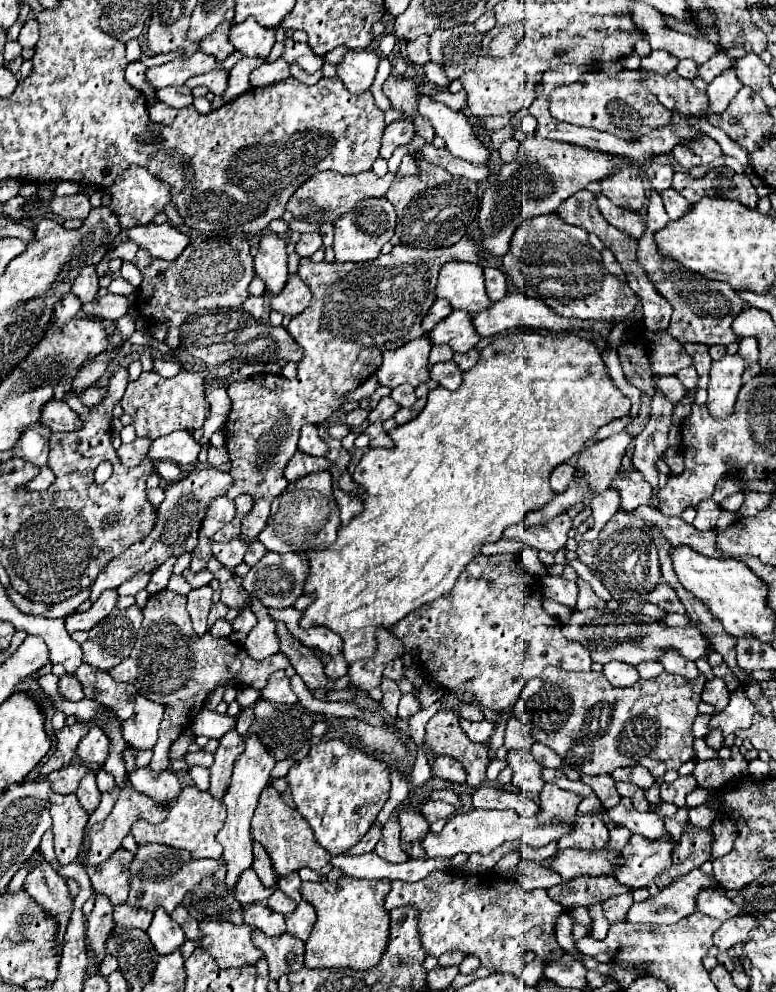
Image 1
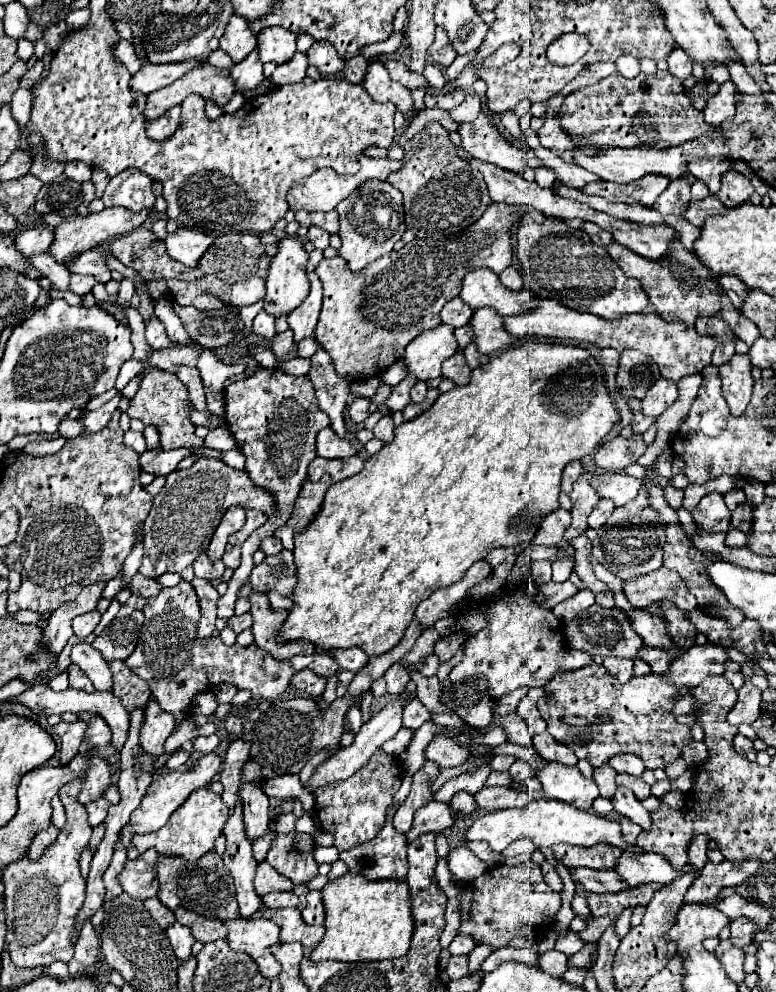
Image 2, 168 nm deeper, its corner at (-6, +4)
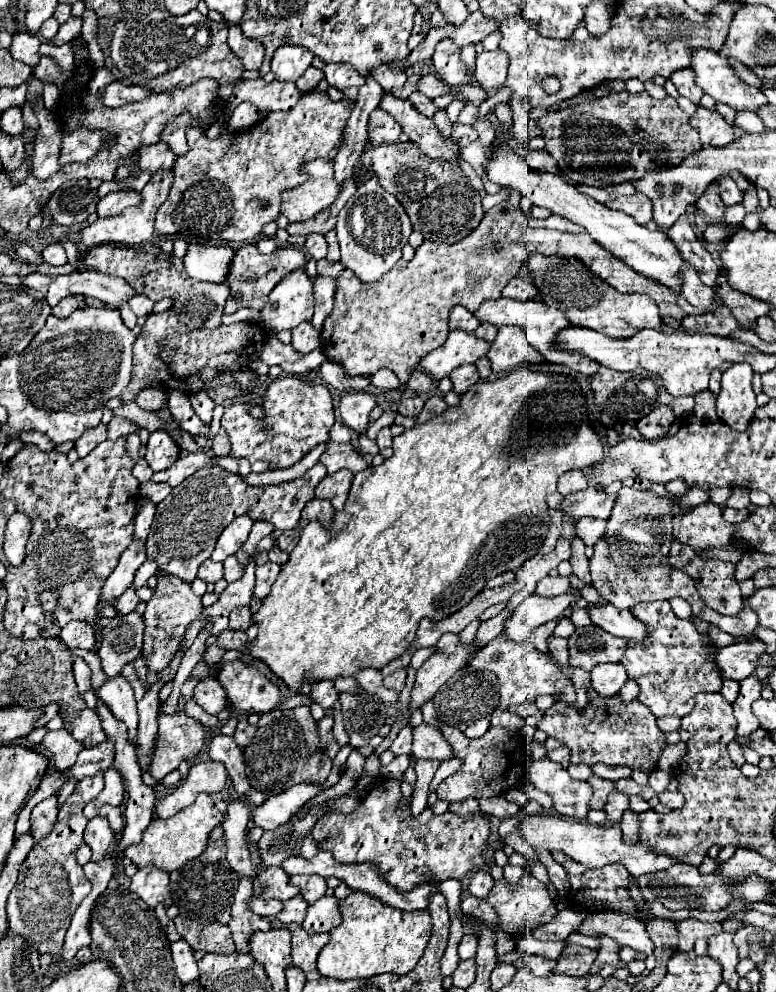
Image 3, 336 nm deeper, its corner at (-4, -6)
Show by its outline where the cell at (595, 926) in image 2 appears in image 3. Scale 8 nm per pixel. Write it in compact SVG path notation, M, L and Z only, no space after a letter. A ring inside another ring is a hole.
M566 944L560 958L556 960L554 972L562 972L562 974L566 972L572 976L586 976L594 960L596 960L596 950L582 948L576 944Z

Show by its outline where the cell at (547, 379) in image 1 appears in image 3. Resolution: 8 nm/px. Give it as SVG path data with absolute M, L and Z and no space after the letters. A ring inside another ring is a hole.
M520 366L512 370L510 374L498 378L498 380L488 380L488 382L478 382L472 386L464 396L462 404L458 408L446 410L440 418L428 420L426 424L418 424L412 430L406 430L404 434L394 438L394 454L392 458L384 460L380 466L368 466L366 470L358 472L354 476L348 500L344 510L334 516L332 528L320 526L320 522L310 522L302 534L298 546L290 552L288 564L282 566L282 572L272 588L272 592L264 598L262 606L258 612L254 612L252 620L258 624L258 636L250 644L250 656L256 660L262 660L282 682L288 686L292 694L300 694L304 682L320 682L320 680L336 680L338 676L354 676L356 672L364 668L376 668L382 670L388 662L398 658L400 654L406 652L406 648L414 642L418 624L422 618L430 620L442 620L448 618L448 614L454 614L462 610L466 604L472 602L476 594L480 594L486 586L486 582L498 574L504 574L508 570L516 572L528 558L532 558L550 526L548 518L548 506L546 506L546 496L556 492L556 482L558 478L568 472L568 470L582 470L598 464L604 458L604 446L600 442L600 436L594 432L594 428L588 422L586 416L586 402L580 386L564 374L542 374L542 372L530 372L528 366ZM516 432L524 432L526 440L524 444L508 444Z

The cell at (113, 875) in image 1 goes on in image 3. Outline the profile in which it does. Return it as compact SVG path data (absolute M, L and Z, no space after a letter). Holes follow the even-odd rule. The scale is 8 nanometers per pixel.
M148 864L134 874L130 890L136 892L150 908L156 908L158 904L172 906L170 876L166 870L160 870L154 864Z

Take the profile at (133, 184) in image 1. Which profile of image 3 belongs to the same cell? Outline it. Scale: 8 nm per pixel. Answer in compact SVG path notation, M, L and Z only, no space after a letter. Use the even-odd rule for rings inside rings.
M116 192L116 194L104 196L98 202L96 214L98 214L98 218L110 218L110 216L118 216L124 208L136 206L136 204L140 204L138 192Z

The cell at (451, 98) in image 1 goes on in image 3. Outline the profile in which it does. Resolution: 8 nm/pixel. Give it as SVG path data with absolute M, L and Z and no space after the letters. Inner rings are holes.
M418 91L414 92L409 97L409 101L421 114L428 116L428 118L432 118L432 116L434 116L434 112L437 110L433 101Z

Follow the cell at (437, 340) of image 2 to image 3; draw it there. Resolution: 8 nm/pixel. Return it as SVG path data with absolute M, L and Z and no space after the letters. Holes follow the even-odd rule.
M450 330L444 346L432 350L432 354L426 354L420 360L420 368L428 372L434 380L442 380L444 376L450 376L454 368L476 364L488 354L490 346L492 342L482 340L474 334L468 334L464 330Z

